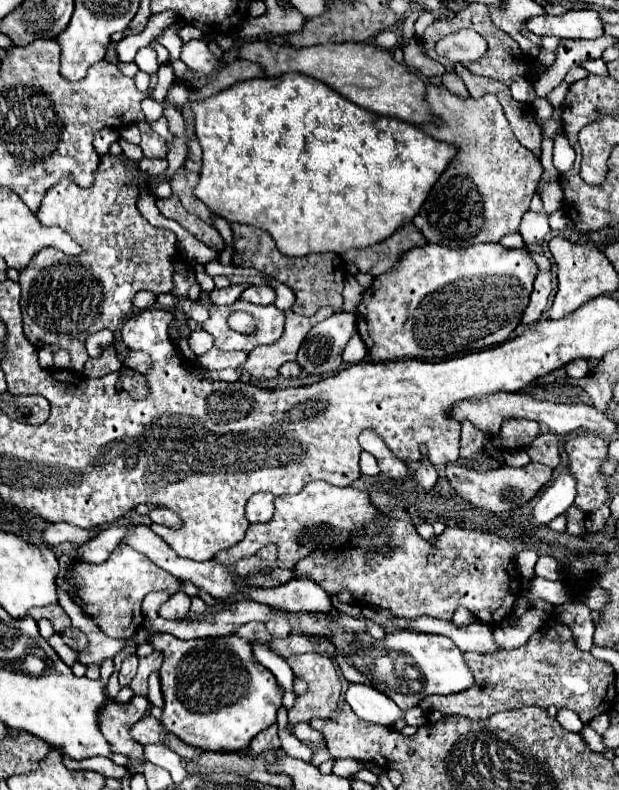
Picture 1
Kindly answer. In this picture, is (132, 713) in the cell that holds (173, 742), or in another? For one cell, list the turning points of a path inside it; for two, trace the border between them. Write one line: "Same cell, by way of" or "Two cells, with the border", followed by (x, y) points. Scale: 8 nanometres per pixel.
Two cells, with the border (144, 745), (139, 744), (130, 735), (130, 731), (144, 715), (148, 714)

